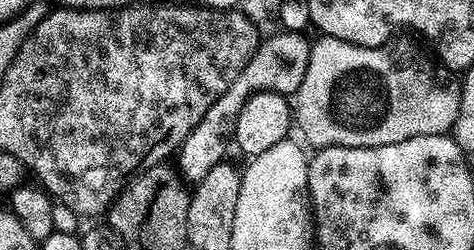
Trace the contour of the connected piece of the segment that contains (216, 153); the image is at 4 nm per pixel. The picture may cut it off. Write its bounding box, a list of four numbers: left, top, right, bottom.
[177,29,311,184]

